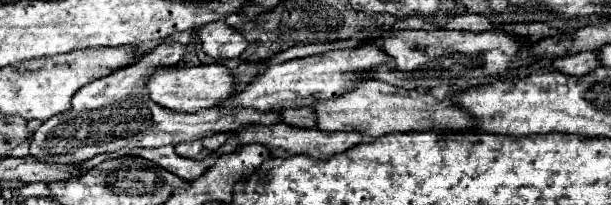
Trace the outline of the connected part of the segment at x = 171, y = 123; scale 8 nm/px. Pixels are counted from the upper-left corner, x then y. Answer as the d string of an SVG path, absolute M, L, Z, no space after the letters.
M168 40L156 46L150 54L146 54L138 62L82 86L82 90L74 94L70 110L56 114L36 130L30 142L30 154L42 162L54 162L54 164L84 162L94 158L96 154L114 152L120 148L138 148L138 146L156 148L164 144L176 146L180 142L198 140L218 132L232 134L242 126L254 126L254 124L272 126L282 122L280 110L262 112L254 108L208 108L192 114L182 114L166 110L156 102L152 102L152 98L146 94L146 78L150 78L150 74L156 68L176 66L182 58L182 52L184 46L180 42Z

